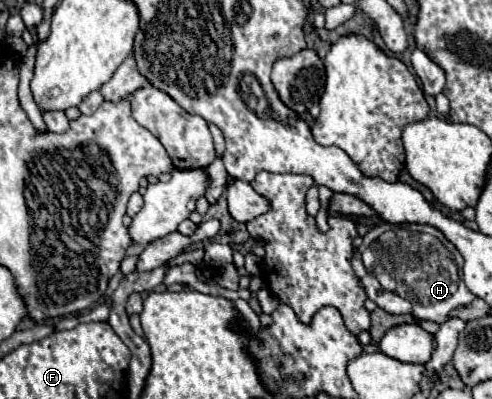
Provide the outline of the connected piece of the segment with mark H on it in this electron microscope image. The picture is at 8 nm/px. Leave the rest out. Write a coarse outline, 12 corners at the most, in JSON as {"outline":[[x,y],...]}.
{"outline":[[380,224],[352,268],[388,314],[442,324],[470,304],[428,224]]}

